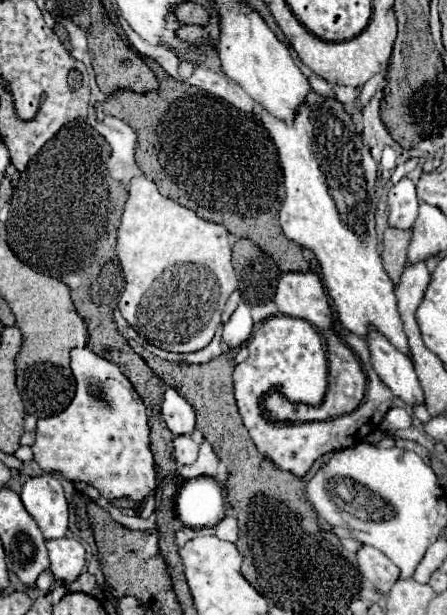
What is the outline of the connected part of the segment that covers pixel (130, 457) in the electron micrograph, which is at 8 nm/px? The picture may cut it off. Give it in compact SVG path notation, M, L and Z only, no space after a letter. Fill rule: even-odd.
M74 348L70 352L70 366L76 380L76 394L64 412L38 420L36 442L32 446L36 464L44 472L62 474L72 484L84 482L94 486L108 502L122 496L132 498L134 502L142 502L144 496L154 492L156 488L156 472L150 450L150 430L144 402L118 366L100 358L90 348Z

